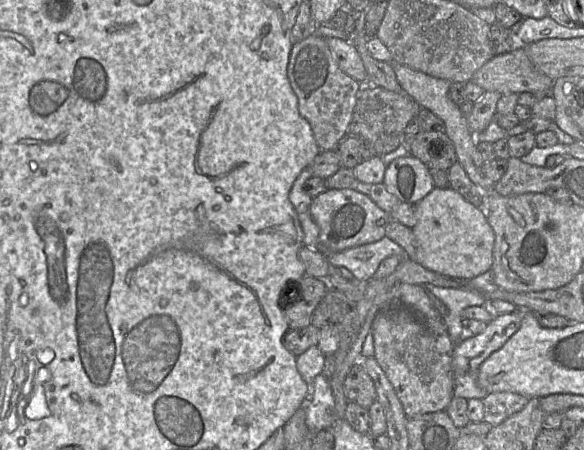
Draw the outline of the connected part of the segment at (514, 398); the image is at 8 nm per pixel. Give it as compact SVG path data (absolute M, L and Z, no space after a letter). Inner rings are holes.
M514 392L488 393L483 399L484 421L497 426L509 416L521 411L529 398Z

